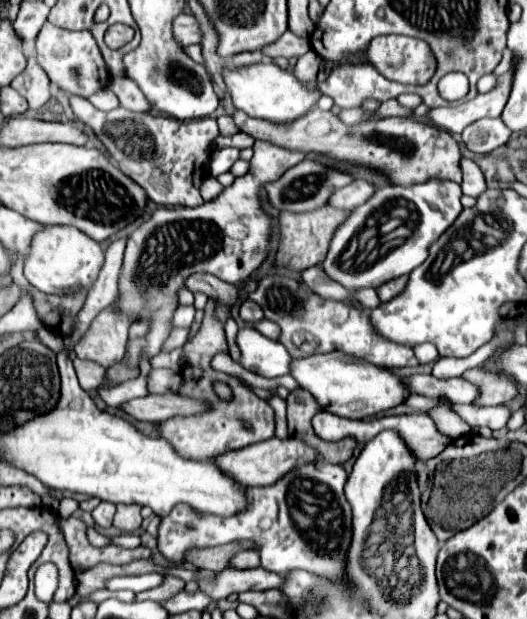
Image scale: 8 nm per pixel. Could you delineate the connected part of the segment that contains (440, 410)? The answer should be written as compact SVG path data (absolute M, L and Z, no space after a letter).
M442 398L444 404L434 406L432 410L428 410L428 416L432 416L432 420L436 422L436 428L440 430L440 434L448 434L450 438L458 438L470 432L468 422L464 422L450 406L450 402L446 398Z

